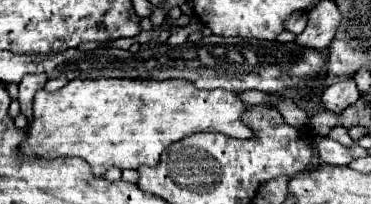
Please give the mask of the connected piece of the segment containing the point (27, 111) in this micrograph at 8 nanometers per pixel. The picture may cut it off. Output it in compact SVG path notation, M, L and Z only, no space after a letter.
M28 74L18 84L18 88L20 88L20 94L18 94L20 112L28 118L28 122L32 122L32 100L34 100L34 94L44 86L46 80L48 80L46 74Z

